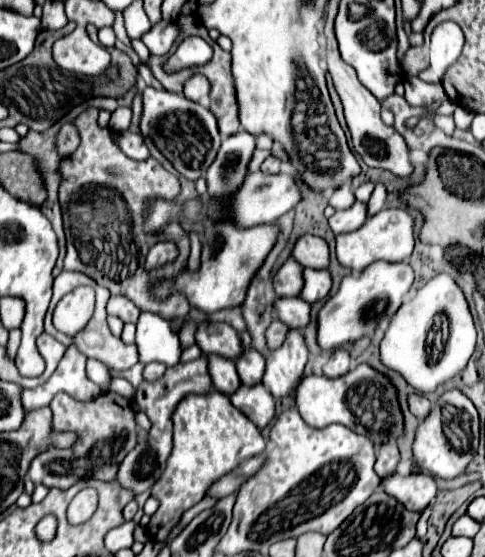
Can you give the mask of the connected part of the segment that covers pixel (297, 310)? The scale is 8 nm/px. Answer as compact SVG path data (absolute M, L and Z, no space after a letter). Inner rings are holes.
M299 296L275 298L273 310L275 316L289 328L305 328L309 324L309 304L305 304Z

